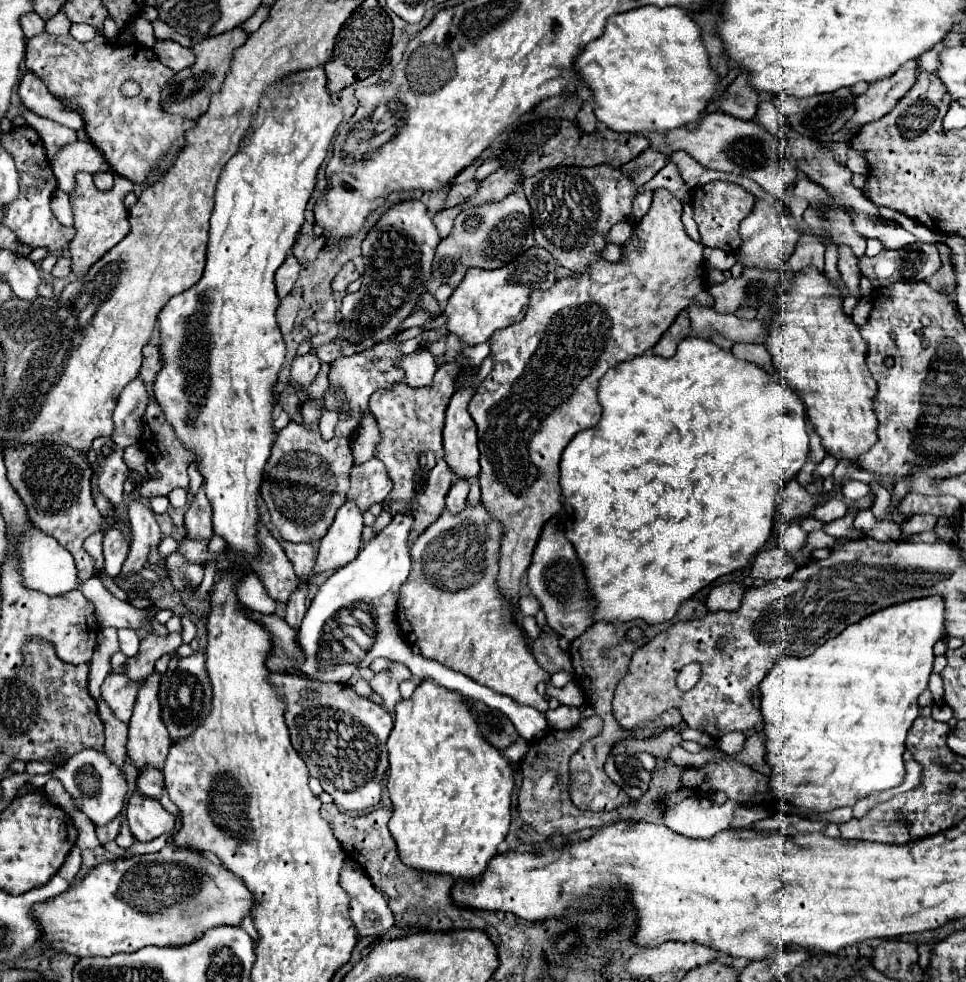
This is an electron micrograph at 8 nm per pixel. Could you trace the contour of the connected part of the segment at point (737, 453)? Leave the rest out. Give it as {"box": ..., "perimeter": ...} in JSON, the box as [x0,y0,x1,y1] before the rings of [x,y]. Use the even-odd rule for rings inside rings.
{"box":[561,338,809,624],"perimeter":[[[685,338],[683,342],[679,342],[677,354],[673,358],[643,354],[633,360],[621,362],[619,366],[607,370],[607,374],[599,380],[597,390],[597,398],[601,404],[599,424],[579,432],[567,444],[561,456],[565,538],[573,544],[577,556],[583,562],[587,586],[591,586],[591,598],[599,602],[599,610],[595,610],[595,622],[631,622],[639,618],[647,624],[661,624],[665,620],[671,620],[677,614],[681,602],[691,598],[695,592],[709,586],[719,576],[743,568],[769,538],[781,484],[793,478],[807,462],[809,436],[805,428],[805,406],[793,390],[787,390],[767,372],[751,362],[737,360],[731,352],[721,350],[719,346],[703,338]]]}

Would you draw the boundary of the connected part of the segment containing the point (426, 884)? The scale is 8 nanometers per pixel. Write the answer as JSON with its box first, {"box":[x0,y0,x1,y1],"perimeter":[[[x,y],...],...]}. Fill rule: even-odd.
{"box":[321,804,485,930],"perimeter":[[[323,804],[321,815],[329,822],[335,838],[341,842],[345,854],[355,860],[359,866],[365,868],[365,874],[371,878],[373,886],[379,888],[389,898],[389,908],[395,916],[397,928],[407,926],[423,926],[423,930],[453,930],[453,928],[485,928],[485,920],[471,910],[463,910],[451,904],[449,888],[455,884],[453,878],[441,876],[441,874],[423,874],[413,868],[407,870],[407,866],[397,860],[397,844],[393,836],[389,834],[387,822],[391,818],[391,812],[387,808],[379,808],[375,812],[363,814],[363,816],[347,816],[339,812],[335,805]],[[439,914],[447,914],[439,918]]]}

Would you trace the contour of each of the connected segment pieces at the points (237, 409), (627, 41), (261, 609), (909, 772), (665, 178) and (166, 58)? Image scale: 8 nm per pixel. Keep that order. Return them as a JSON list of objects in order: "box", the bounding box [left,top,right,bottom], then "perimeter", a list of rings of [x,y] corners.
[{"box":[155,66,343,564],"perimeter":[[[323,66],[317,68],[309,68],[309,70],[299,70],[293,72],[277,82],[273,82],[271,86],[267,86],[259,110],[251,120],[251,126],[247,130],[247,134],[243,136],[237,154],[223,166],[219,182],[217,182],[217,192],[215,192],[215,208],[211,214],[211,228],[209,228],[209,246],[207,246],[207,266],[203,272],[203,278],[191,286],[189,290],[185,290],[183,294],[175,296],[169,300],[169,304],[163,308],[163,312],[159,314],[159,326],[161,326],[161,352],[163,352],[163,366],[155,378],[155,396],[159,406],[163,408],[167,422],[175,428],[177,438],[183,442],[183,446],[187,450],[191,450],[201,462],[199,462],[199,472],[205,478],[205,492],[207,498],[213,506],[213,532],[223,536],[227,542],[227,552],[231,552],[241,564],[245,564],[243,554],[251,554],[257,556],[259,554],[259,546],[257,546],[257,522],[259,522],[259,508],[257,508],[257,492],[261,486],[261,478],[263,478],[263,468],[269,460],[271,454],[271,446],[275,440],[275,432],[273,432],[273,384],[275,378],[285,362],[285,344],[283,344],[283,336],[277,328],[277,306],[279,306],[279,298],[275,294],[275,282],[273,282],[273,274],[275,270],[283,264],[283,260],[289,256],[293,244],[295,244],[295,234],[299,232],[299,228],[303,226],[303,214],[305,214],[305,206],[307,200],[311,198],[311,192],[315,188],[315,176],[319,166],[323,164],[329,144],[335,136],[335,130],[339,128],[343,120],[343,110],[339,106],[335,106],[331,102],[331,94],[327,90],[327,76]]]},{"box":[575,6,719,132],"perimeter":[[[643,6],[607,18],[605,32],[575,58],[577,78],[593,94],[593,112],[613,132],[667,132],[701,120],[709,100],[717,94],[719,76],[711,70],[701,44],[699,26],[679,6]]]},{"box":[235,570,277,614],"perimeter":[[[249,570],[245,572],[245,576],[241,578],[235,592],[237,592],[239,602],[243,606],[247,606],[249,610],[259,612],[259,614],[273,614],[275,612],[277,602],[267,594],[265,586],[261,584],[261,580],[253,572],[249,572]]]},{"box":[897,762,921,794],"perimeter":[[[905,762],[905,780],[897,790],[897,794],[907,792],[907,790],[915,790],[921,784],[921,766],[917,762]]]},{"box":[643,162,691,204],"perimeter":[[[669,162],[651,182],[647,182],[643,186],[643,190],[657,190],[657,188],[665,188],[669,192],[675,192],[679,202],[683,202],[683,204],[687,204],[691,198],[691,188],[683,182],[683,178],[673,162]]]},{"box":[153,40,195,72],"perimeter":[[[157,40],[153,50],[155,50],[155,56],[159,58],[159,62],[165,64],[167,68],[171,68],[173,72],[189,68],[195,62],[195,54],[191,48],[183,48],[181,44],[171,42],[171,40]]]}]

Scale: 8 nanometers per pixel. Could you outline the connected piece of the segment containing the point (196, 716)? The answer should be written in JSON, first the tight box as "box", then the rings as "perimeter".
{"box":[159,654,211,742],"perimeter":[[[193,654],[189,658],[181,658],[175,670],[167,670],[161,678],[159,700],[163,706],[163,722],[177,742],[197,730],[197,726],[207,718],[211,710],[211,682],[205,670],[205,656]]]}

